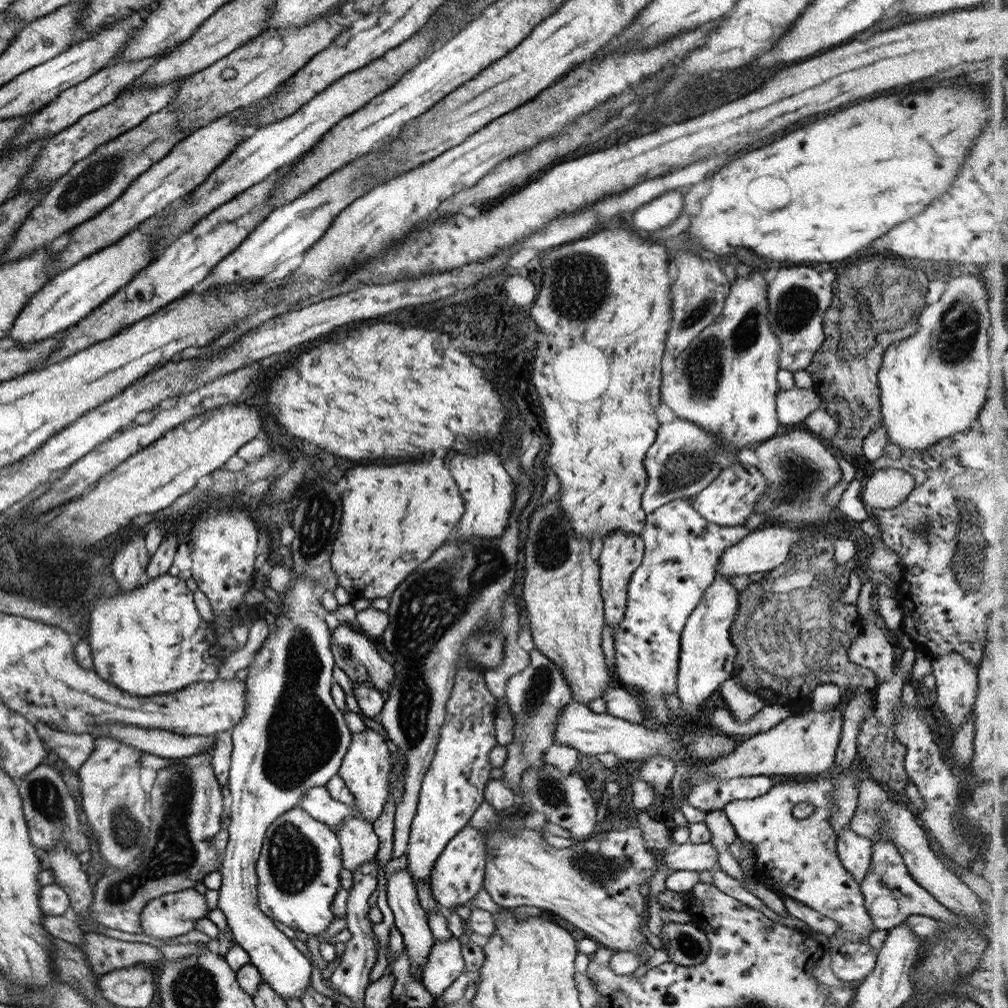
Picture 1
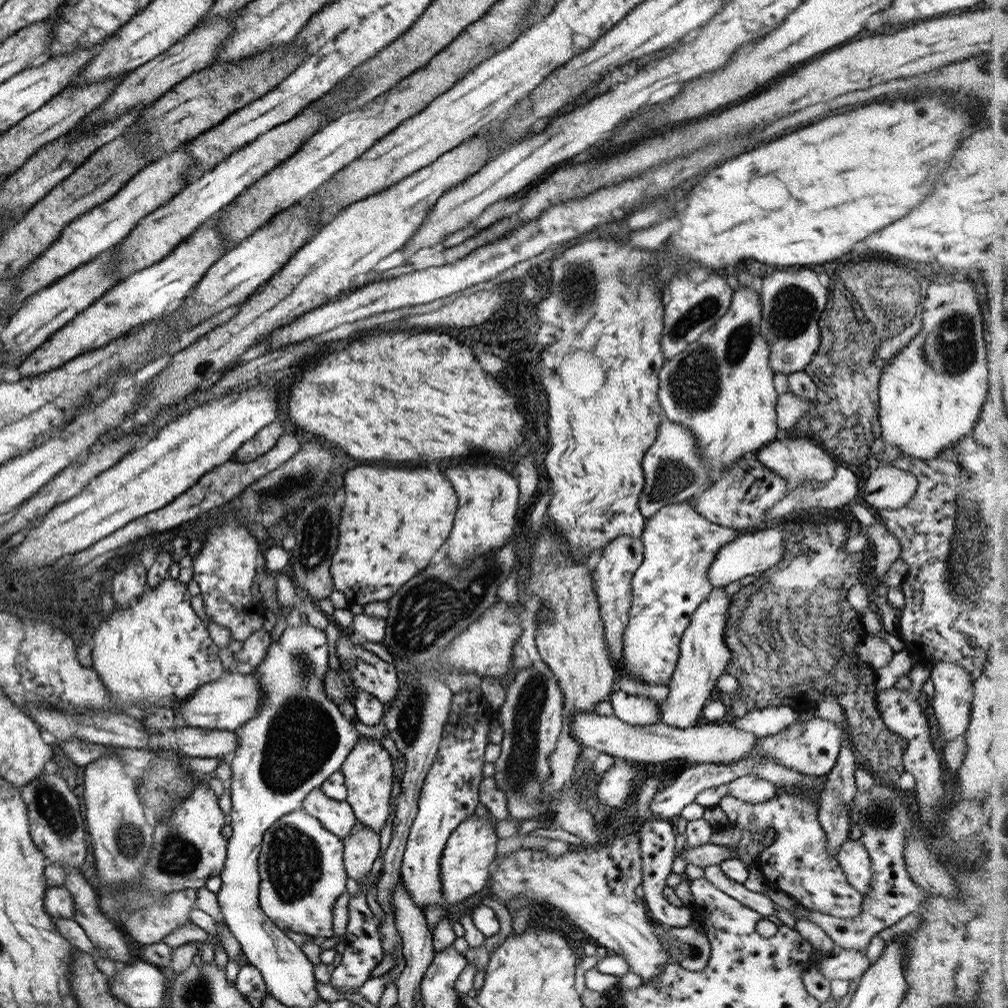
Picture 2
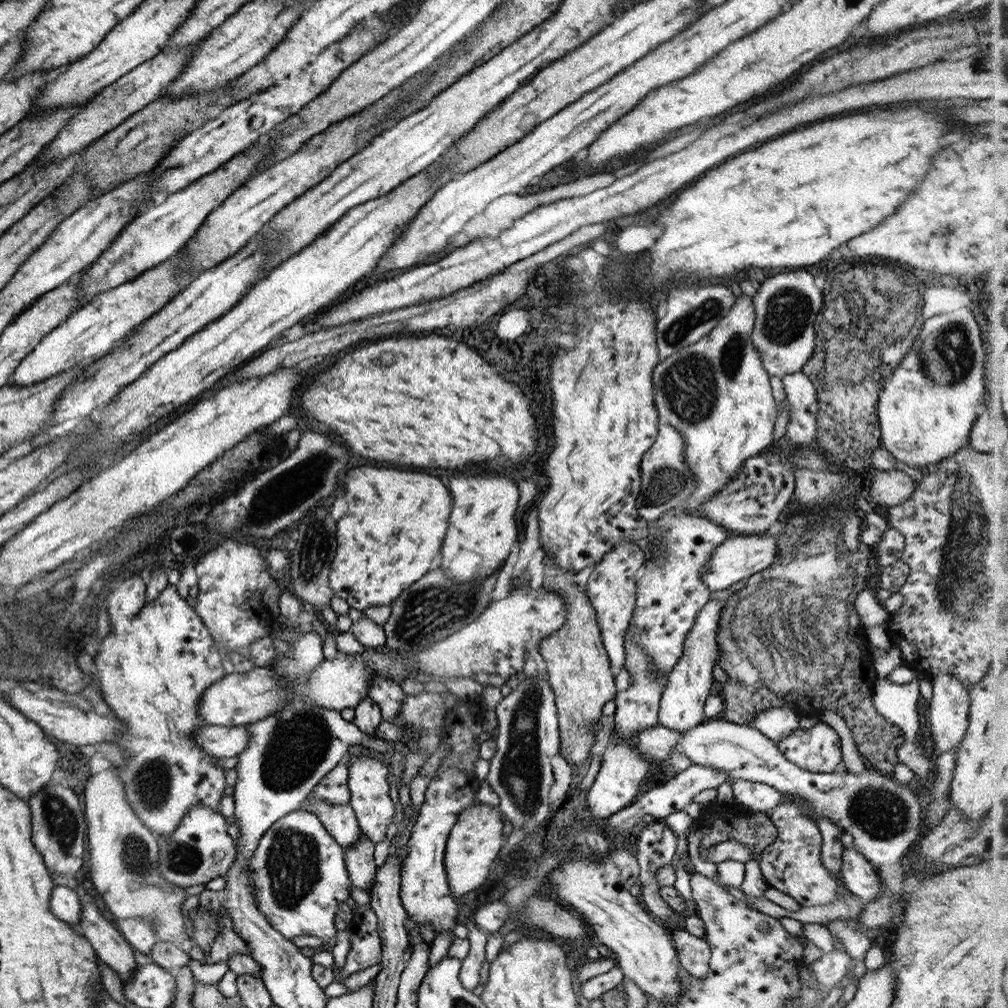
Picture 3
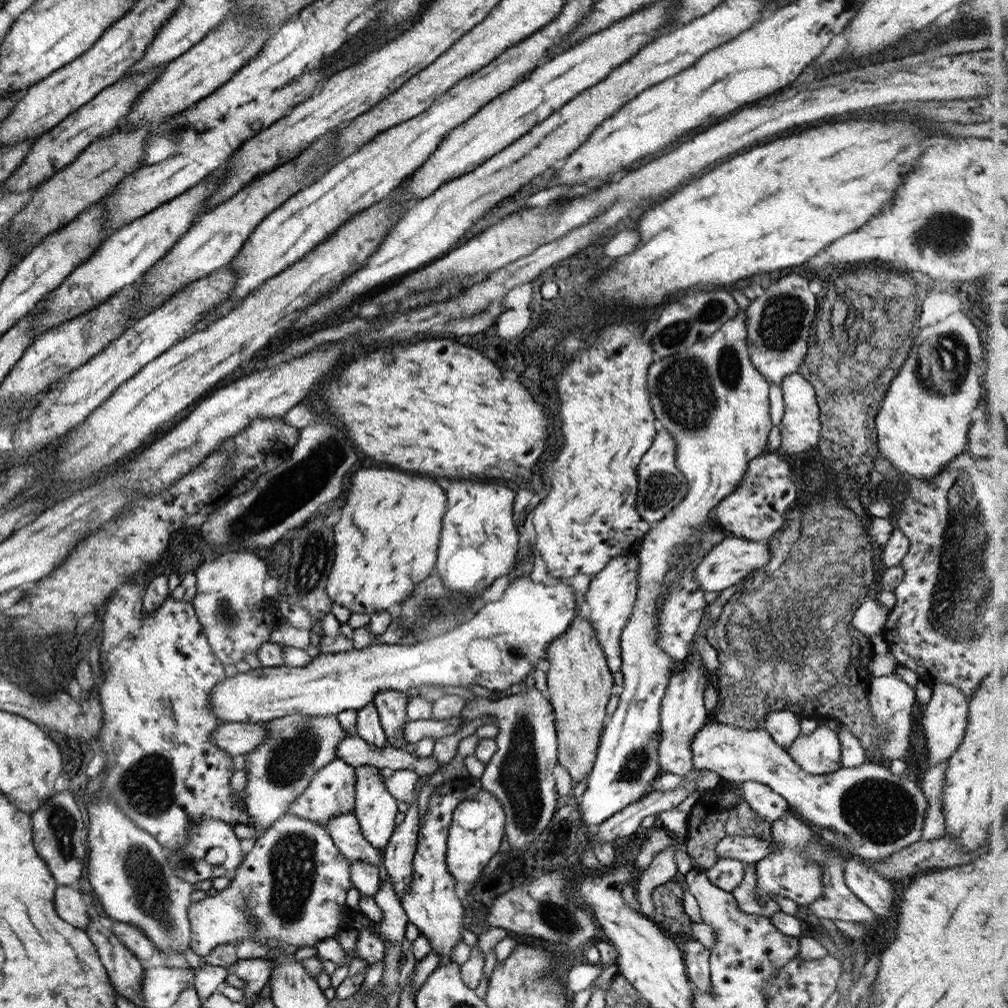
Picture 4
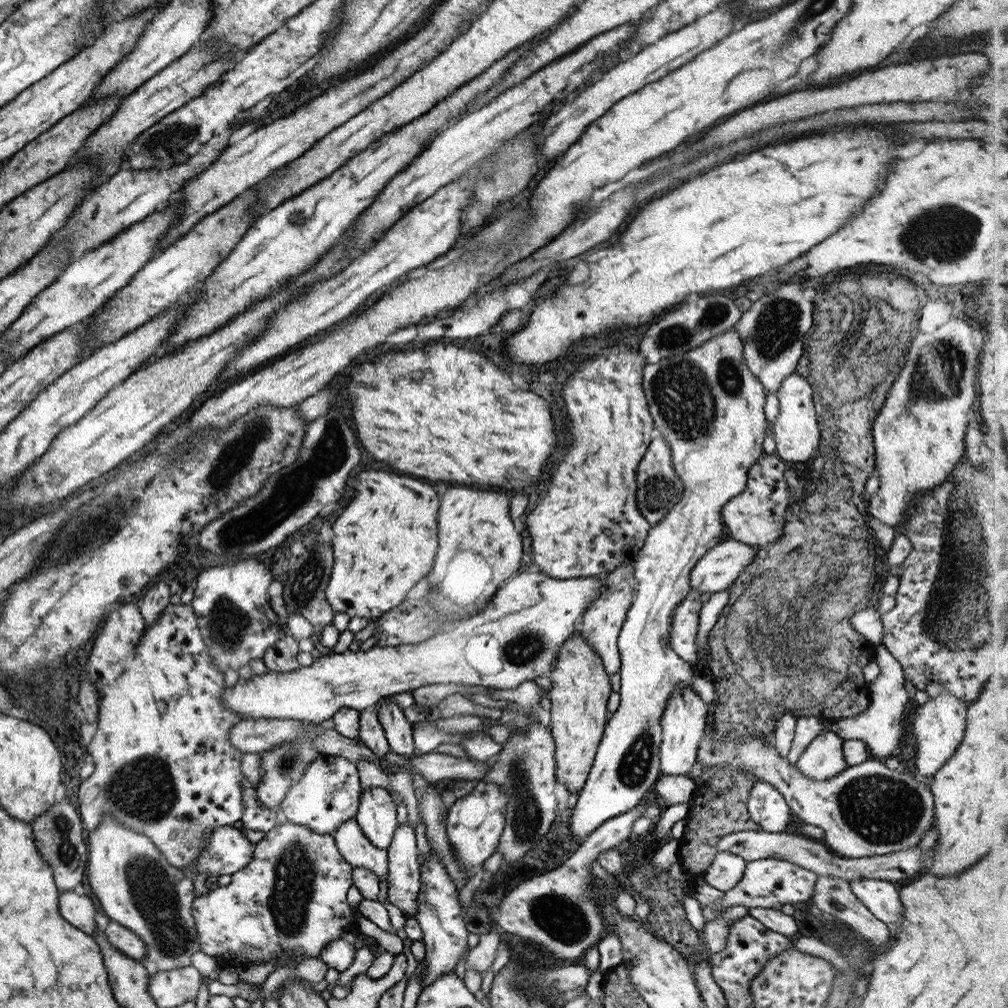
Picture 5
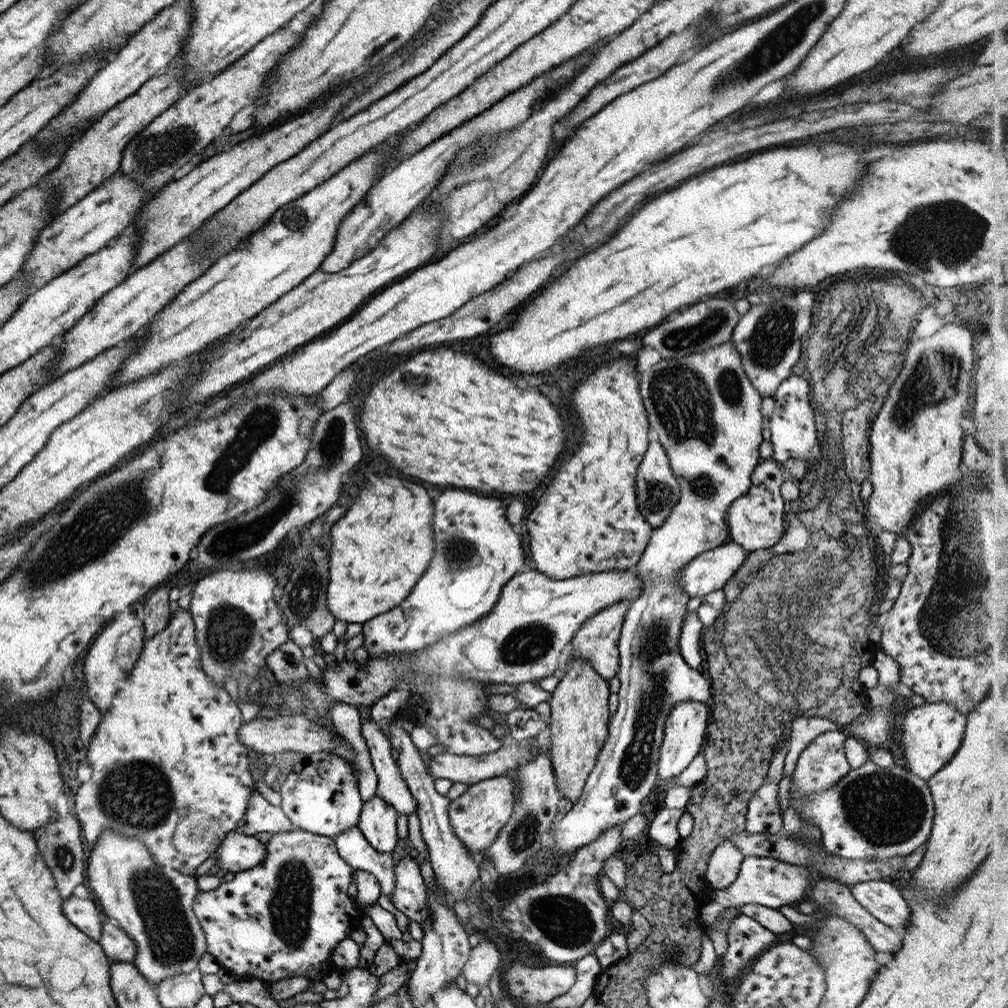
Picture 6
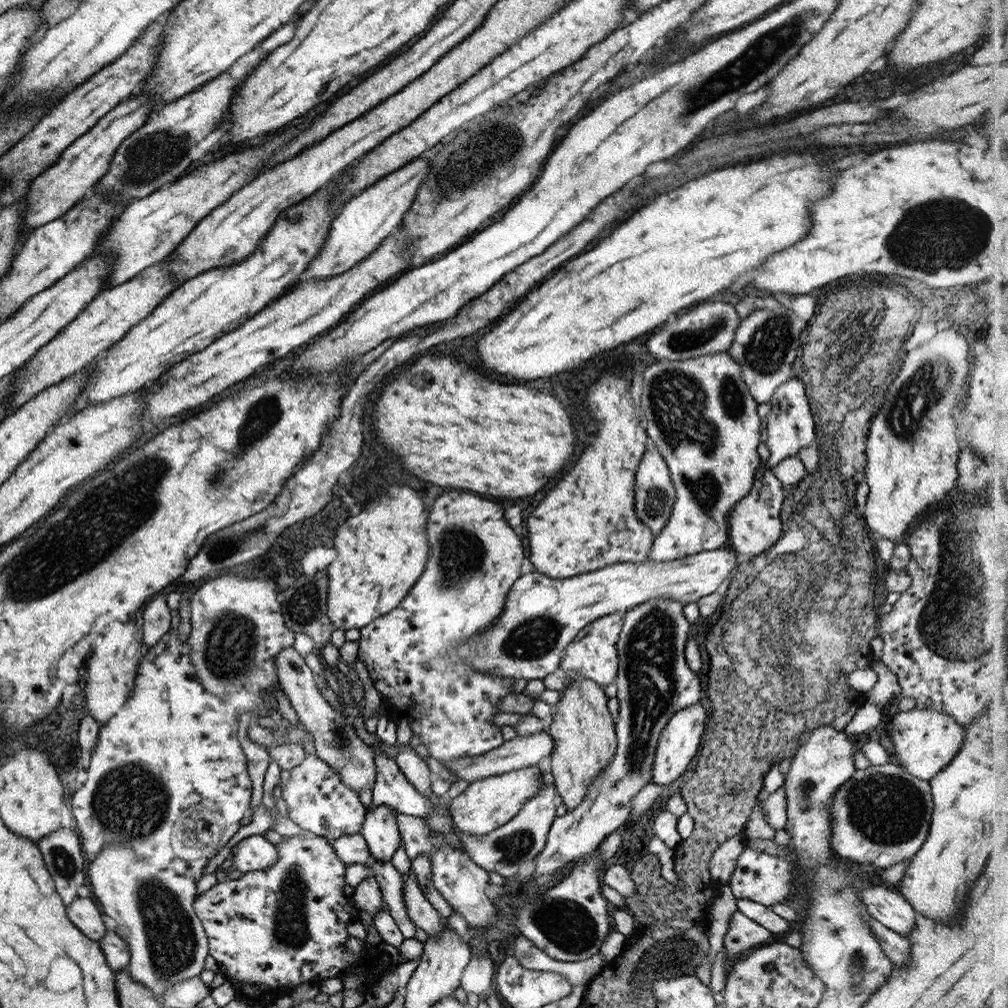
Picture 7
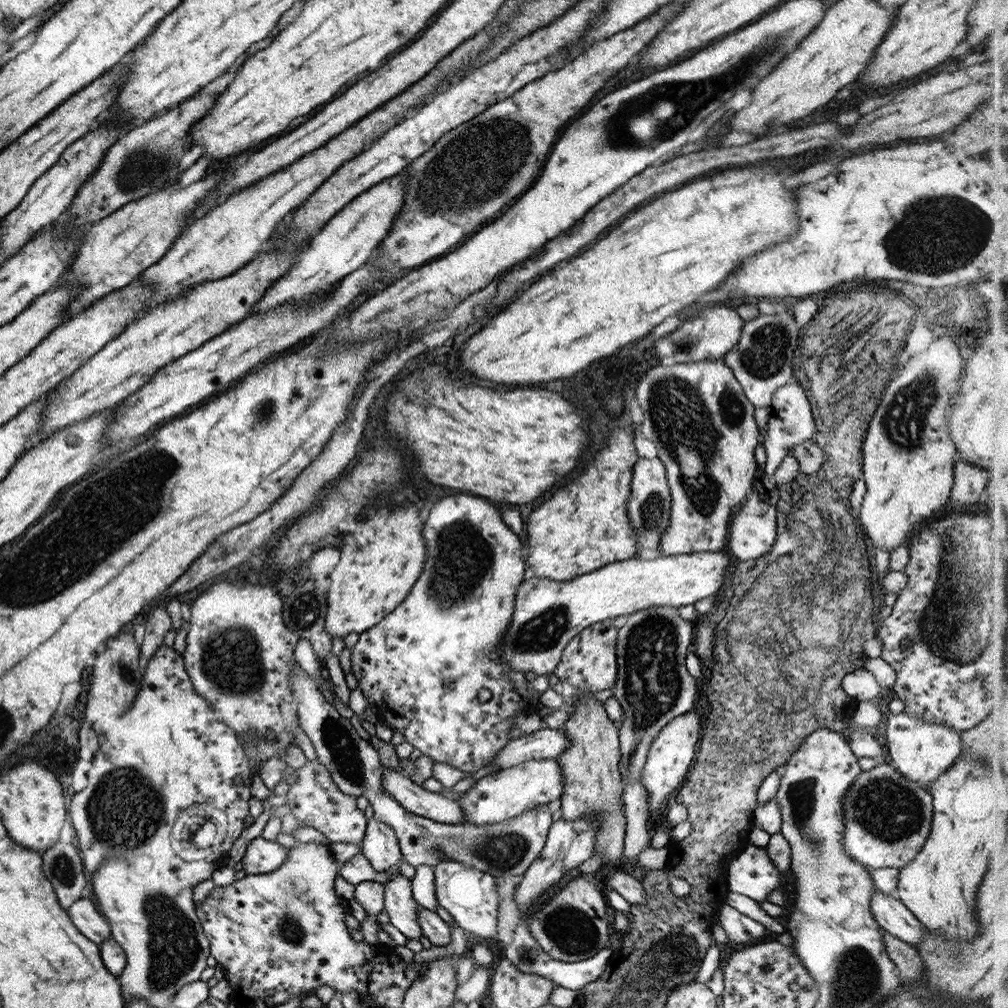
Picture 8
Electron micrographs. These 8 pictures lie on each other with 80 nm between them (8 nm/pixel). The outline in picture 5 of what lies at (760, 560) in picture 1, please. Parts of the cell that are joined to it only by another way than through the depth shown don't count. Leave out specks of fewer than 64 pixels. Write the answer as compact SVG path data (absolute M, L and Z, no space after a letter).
M729 539L706 550L690 570L688 585L701 592L715 593L729 588L756 557L756 547Z

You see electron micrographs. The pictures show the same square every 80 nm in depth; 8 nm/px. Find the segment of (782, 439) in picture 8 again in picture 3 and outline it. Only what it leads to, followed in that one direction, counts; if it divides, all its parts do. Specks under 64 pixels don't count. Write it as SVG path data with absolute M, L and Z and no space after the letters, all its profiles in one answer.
M801 371L782 377L785 400L789 403L789 422L785 436L796 448L813 446L818 402L813 383Z

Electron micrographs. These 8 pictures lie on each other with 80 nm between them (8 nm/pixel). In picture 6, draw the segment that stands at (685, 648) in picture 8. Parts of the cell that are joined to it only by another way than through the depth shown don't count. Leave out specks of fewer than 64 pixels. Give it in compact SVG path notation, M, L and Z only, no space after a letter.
M731 340L681 358L661 359L640 375L638 387L641 400L650 427L657 433L657 440L667 455L680 495L664 522L652 529L648 544L632 567L644 585L638 597L629 603L618 637L618 670L615 677L620 685L617 709L609 717L607 738L597 753L595 766L587 776L581 794L563 818L553 825L551 834L547 835L547 839L551 840L554 858L572 855L584 844L595 840L603 830L623 824L634 814L639 814L643 808L641 799L651 793L658 782L658 750L665 717L679 702L695 700L704 704L710 699L709 681L702 678L699 669L689 668L679 655L679 630L689 597L680 587L678 576L680 570L695 556L722 545L728 538L725 511L732 500L747 492L751 484L751 471L761 460L758 449L759 443L763 441L760 413L762 398L747 378L739 353Z

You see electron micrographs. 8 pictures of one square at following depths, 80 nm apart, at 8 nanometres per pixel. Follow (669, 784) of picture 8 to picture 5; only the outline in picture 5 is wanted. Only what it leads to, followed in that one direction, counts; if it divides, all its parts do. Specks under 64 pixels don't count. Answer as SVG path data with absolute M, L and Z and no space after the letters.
M689 685L677 687L675 692L669 696L669 700L667 700L665 708L663 708L663 714L660 716L661 742L658 746L658 770L660 776L687 775L691 770L691 766L696 762L698 744L709 725L705 718L707 718L707 706L699 699L699 696L695 696L695 692Z

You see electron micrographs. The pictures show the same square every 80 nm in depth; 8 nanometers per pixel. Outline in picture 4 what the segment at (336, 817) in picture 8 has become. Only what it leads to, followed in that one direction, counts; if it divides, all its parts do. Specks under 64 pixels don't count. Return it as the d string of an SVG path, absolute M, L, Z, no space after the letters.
M334 758L329 764L313 773L307 788L290 804L287 815L303 817L315 821L323 828L330 816L353 810L354 805L355 768L343 760Z

